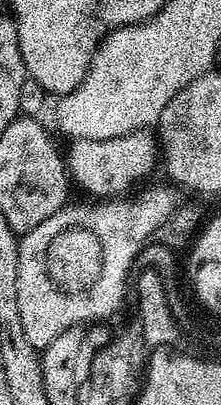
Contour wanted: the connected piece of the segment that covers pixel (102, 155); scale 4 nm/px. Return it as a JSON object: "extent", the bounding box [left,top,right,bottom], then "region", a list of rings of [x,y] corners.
{"extent":[66,129,158,200],"region":[[[151,129],[135,130],[110,140],[75,139],[66,150],[67,172],[71,181],[96,200],[108,200],[123,195],[135,182],[140,182],[158,166],[158,138]]]}

